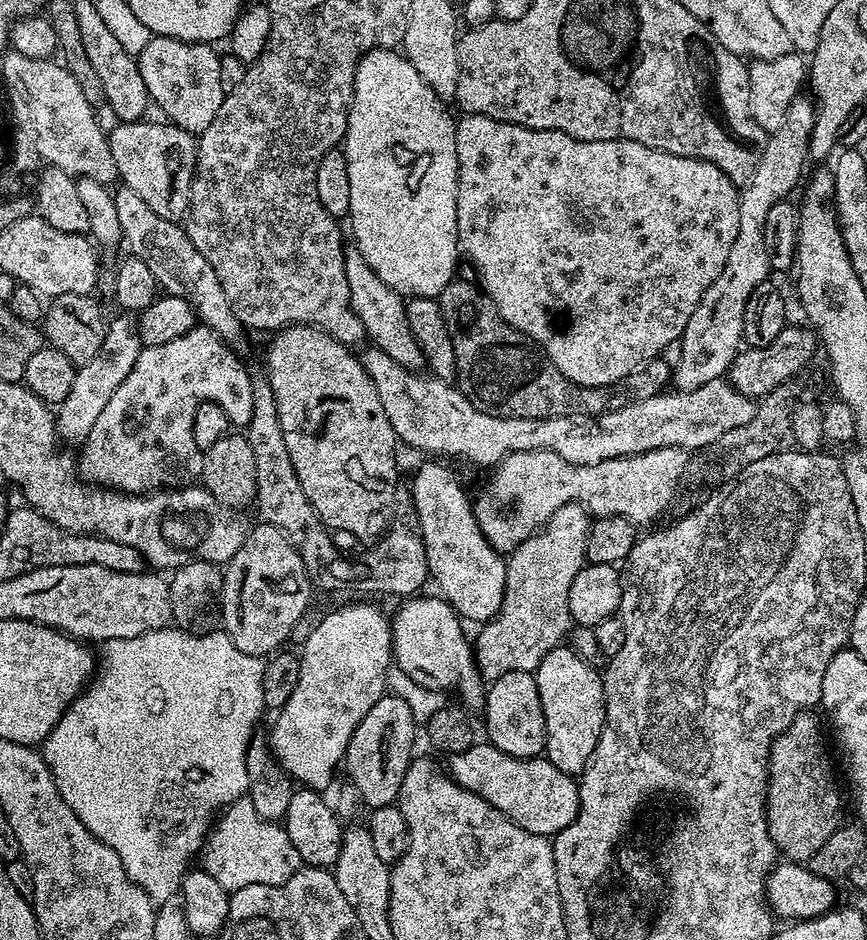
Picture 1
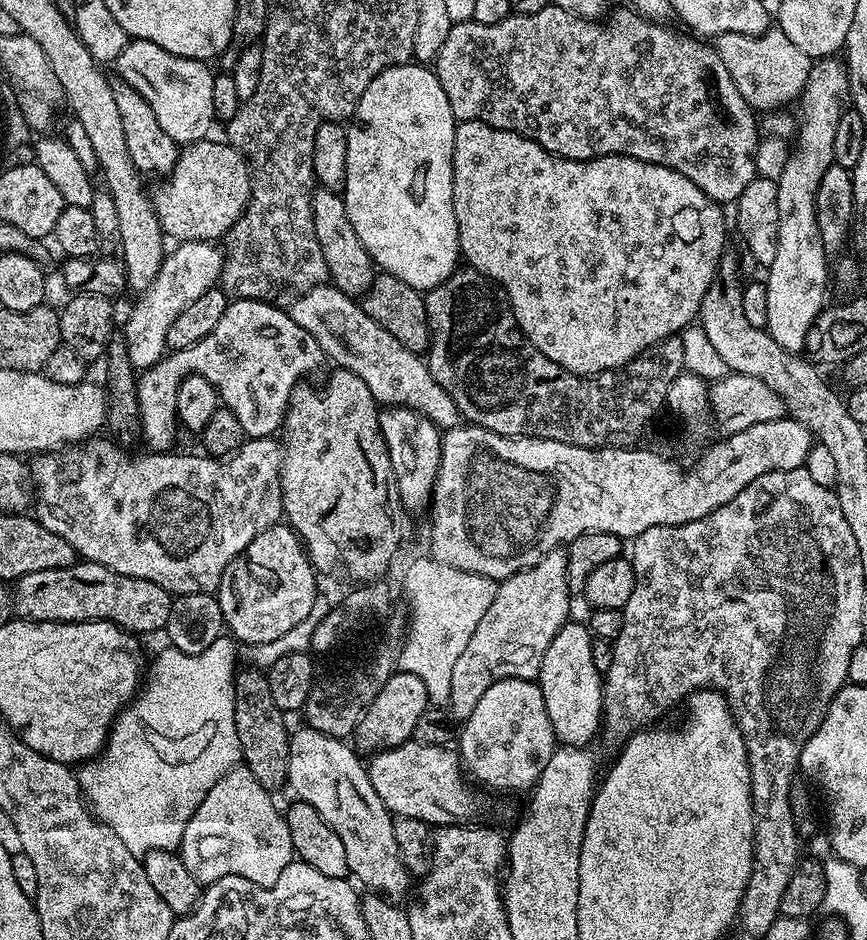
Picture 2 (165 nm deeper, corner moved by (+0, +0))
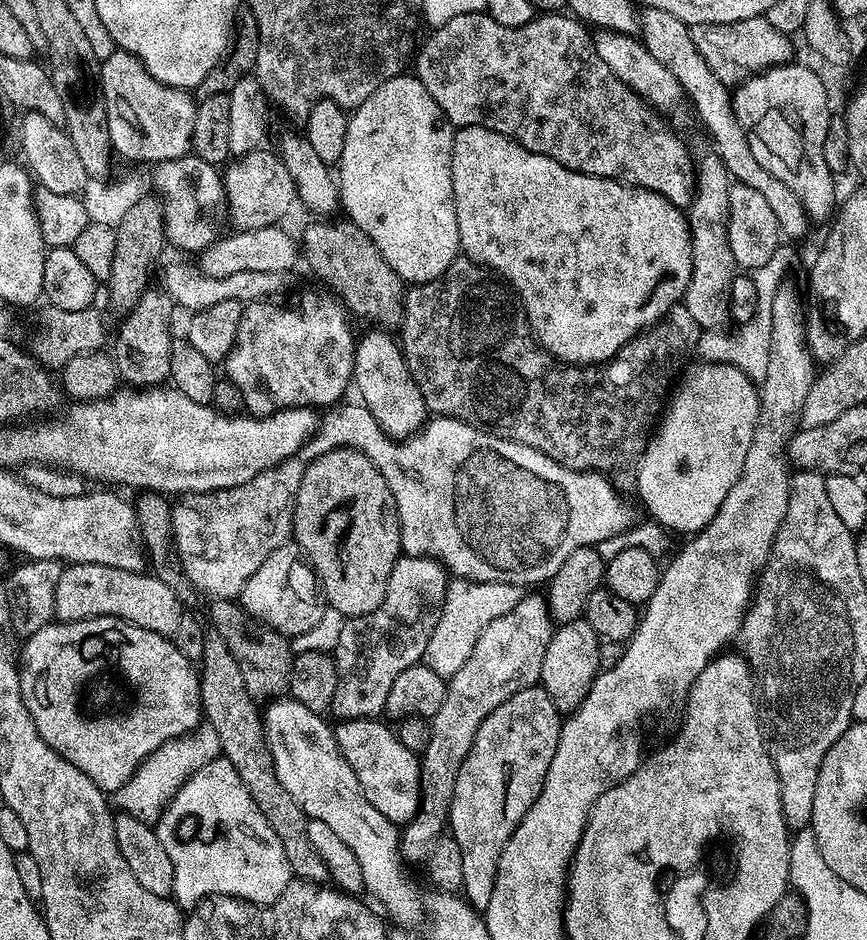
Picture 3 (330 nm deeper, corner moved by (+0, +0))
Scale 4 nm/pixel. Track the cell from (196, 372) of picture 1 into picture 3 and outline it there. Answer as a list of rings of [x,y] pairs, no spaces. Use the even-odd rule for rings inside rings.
[[[322,290],[324,292],[304,292],[300,296],[300,301],[297,304],[292,304],[287,308],[284,304],[272,304],[276,302],[269,302],[267,299],[257,300],[245,307],[244,313],[242,314],[242,322],[238,326],[238,338],[234,342],[234,346],[230,350],[230,354],[228,355],[228,359],[223,361],[222,368],[226,371],[227,379],[230,379],[234,382],[234,386],[238,386],[238,390],[242,390],[242,398],[244,399],[244,408],[247,409],[251,415],[254,416],[273,416],[275,412],[279,412],[282,408],[312,408],[313,406],[317,406],[316,404],[328,404],[324,406],[332,406],[335,405],[337,402],[343,401],[345,399],[344,391],[349,391],[350,385],[352,384],[352,371],[354,370],[354,354],[356,353],[356,341],[357,337],[355,335],[352,336],[352,324],[348,321],[350,319],[350,312],[348,308],[344,306],[340,297],[336,294],[333,294],[331,291]]]

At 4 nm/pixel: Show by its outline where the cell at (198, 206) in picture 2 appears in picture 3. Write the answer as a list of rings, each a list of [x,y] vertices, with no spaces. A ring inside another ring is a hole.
[[[257,150],[241,155],[223,169],[224,194],[230,209],[230,220],[237,224],[237,229],[250,231],[256,227],[279,225],[283,221],[280,219],[292,207],[297,207],[296,186],[290,170],[275,151],[268,151]]]

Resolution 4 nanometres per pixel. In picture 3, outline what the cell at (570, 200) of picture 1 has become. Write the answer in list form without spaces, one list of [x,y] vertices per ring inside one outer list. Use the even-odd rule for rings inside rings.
[[[466,126],[456,128],[452,137],[452,189],[454,206],[458,218],[458,238],[460,251],[475,264],[482,264],[499,274],[514,289],[528,316],[532,335],[536,343],[544,348],[553,358],[564,364],[577,366],[595,366],[603,364],[618,354],[622,346],[640,335],[646,328],[659,324],[670,309],[683,301],[690,286],[692,273],[692,235],[688,229],[688,217],[662,194],[645,188],[633,188],[631,184],[622,184],[618,180],[607,180],[601,176],[591,176],[570,170],[554,158],[526,150],[516,140],[498,134],[486,126]]]

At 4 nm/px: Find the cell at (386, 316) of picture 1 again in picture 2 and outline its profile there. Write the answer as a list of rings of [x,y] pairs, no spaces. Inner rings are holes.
[[[317,187],[312,194],[312,217],[318,246],[322,246],[322,258],[326,258],[331,283],[353,298],[363,297],[374,279],[374,265],[362,238],[350,223],[350,214],[346,214],[346,202],[339,192],[331,192]]]

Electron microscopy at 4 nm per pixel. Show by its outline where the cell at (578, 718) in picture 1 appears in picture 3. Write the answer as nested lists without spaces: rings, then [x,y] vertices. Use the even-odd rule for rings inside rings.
[[[583,618],[561,624],[550,638],[550,646],[546,646],[546,658],[542,658],[542,674],[540,684],[550,694],[550,702],[562,714],[571,714],[580,707],[580,703],[590,694],[590,686],[596,681],[601,671],[598,662],[598,646],[600,637]]]

